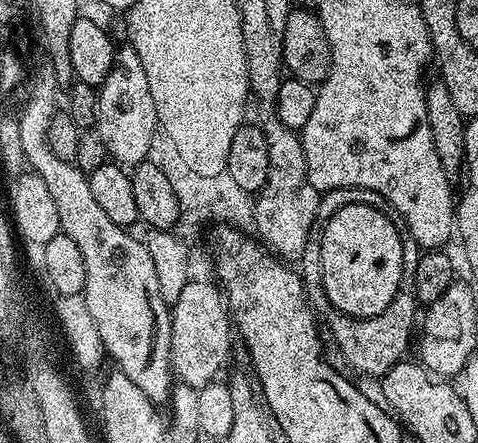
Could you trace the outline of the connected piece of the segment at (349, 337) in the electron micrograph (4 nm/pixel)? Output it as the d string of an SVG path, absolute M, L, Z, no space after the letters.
M406 229L400 230L402 252L404 253L403 283L398 288L393 302L384 312L373 318L352 318L350 315L333 313L332 339L334 345L346 356L346 360L358 368L358 372L366 372L375 378L383 378L386 371L394 368L397 362L405 357L408 341L412 338L412 325L417 325L416 290L414 288L414 272L418 268L418 260L422 253L420 246Z

